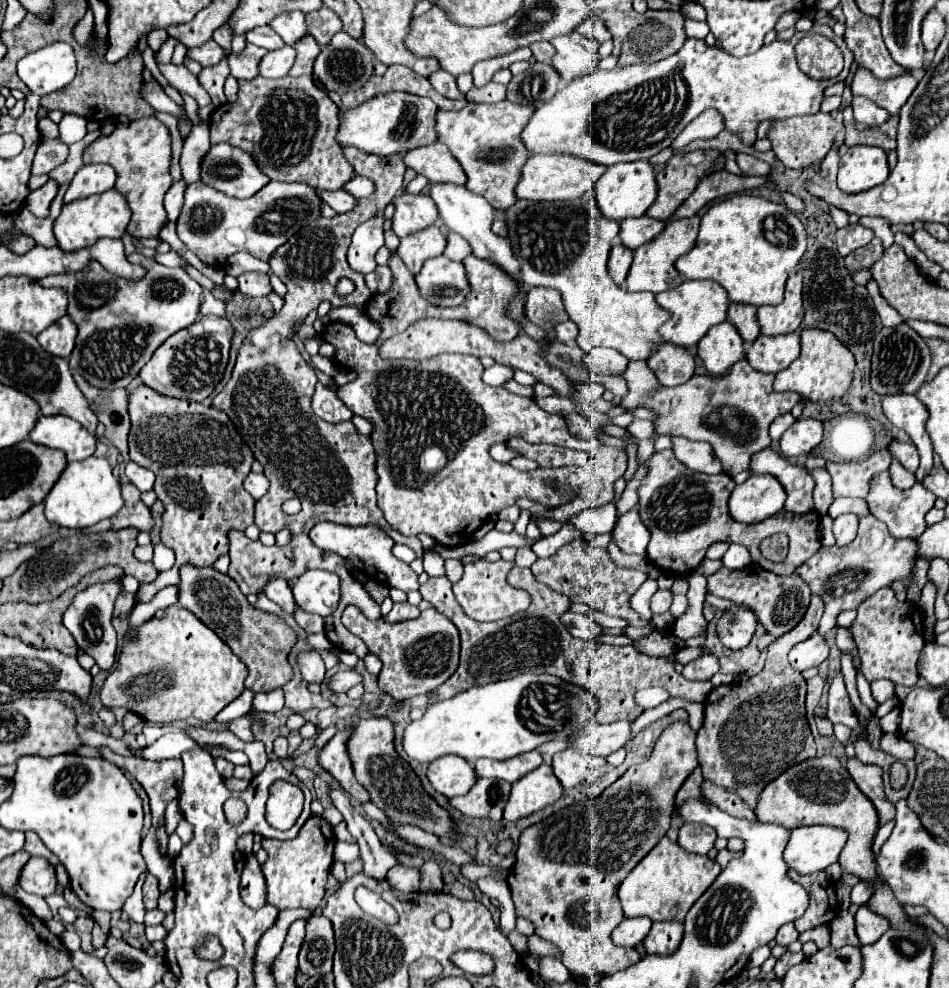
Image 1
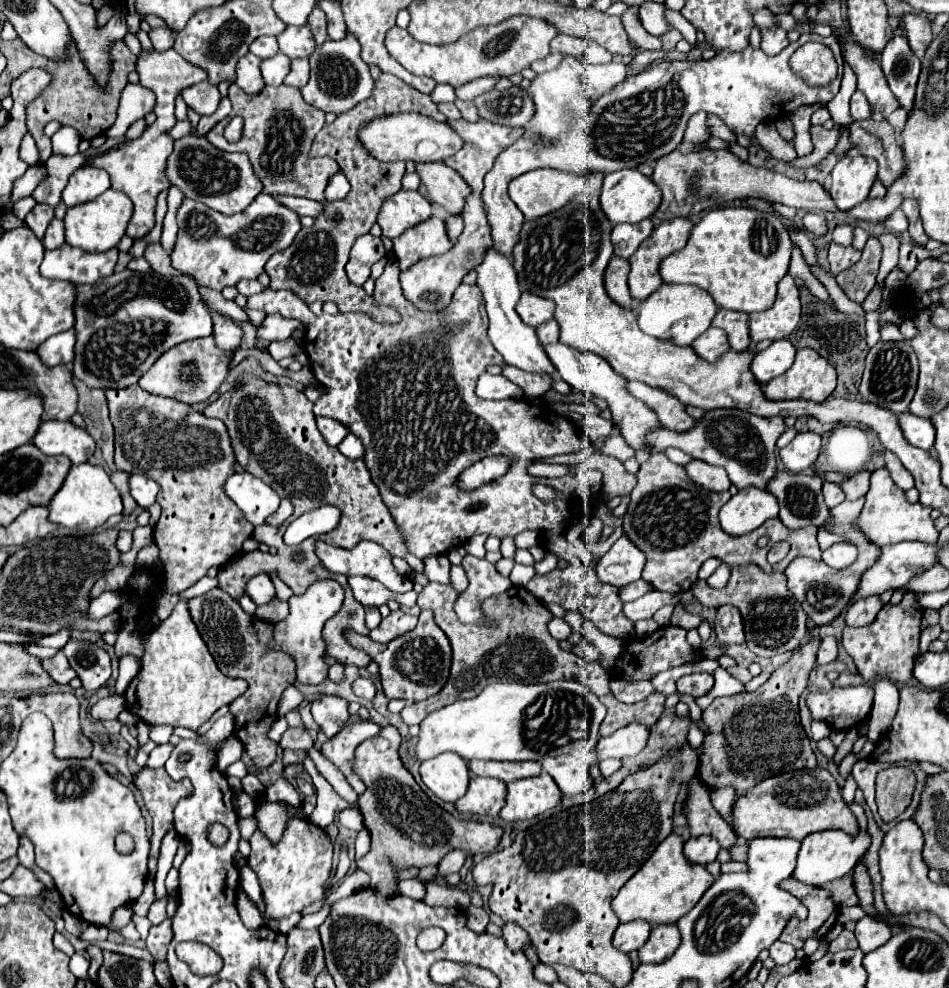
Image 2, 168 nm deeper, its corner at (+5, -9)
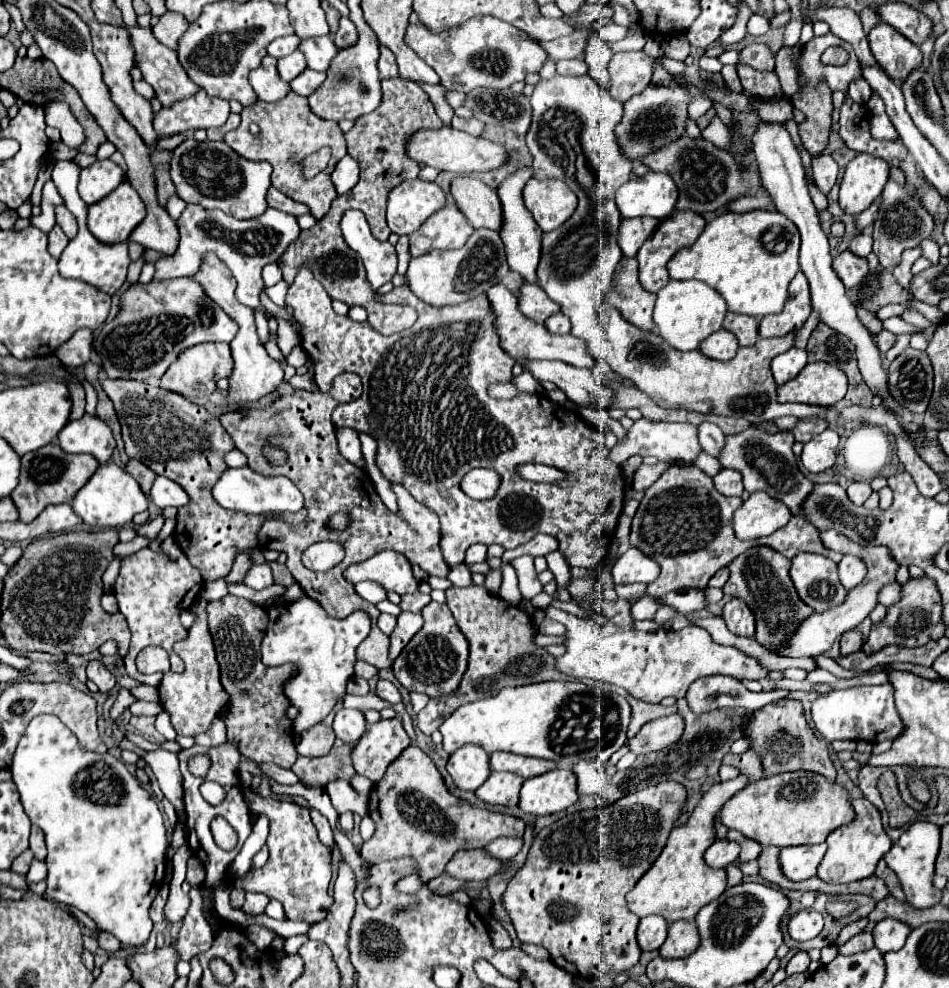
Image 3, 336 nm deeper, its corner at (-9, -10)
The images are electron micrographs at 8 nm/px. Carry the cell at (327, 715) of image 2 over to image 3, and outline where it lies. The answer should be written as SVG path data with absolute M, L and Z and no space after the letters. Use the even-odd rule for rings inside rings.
M340 709L334 715L334 723L332 729L336 733L338 739L342 739L344 743L356 743L362 733L366 731L366 719L364 713L358 709Z

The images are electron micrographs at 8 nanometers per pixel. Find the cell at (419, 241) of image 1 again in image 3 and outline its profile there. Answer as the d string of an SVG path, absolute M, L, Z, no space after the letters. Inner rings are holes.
M446 205L438 213L430 215L422 227L410 233L410 253L412 257L426 255L436 249L460 249L468 237L474 233L474 227L454 205Z

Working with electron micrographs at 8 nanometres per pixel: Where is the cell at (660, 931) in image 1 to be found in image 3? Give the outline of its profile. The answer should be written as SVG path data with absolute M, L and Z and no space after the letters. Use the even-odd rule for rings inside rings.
M678 921L670 925L666 943L658 949L662 959L674 959L674 957L688 957L696 951L700 943L698 929L694 921Z

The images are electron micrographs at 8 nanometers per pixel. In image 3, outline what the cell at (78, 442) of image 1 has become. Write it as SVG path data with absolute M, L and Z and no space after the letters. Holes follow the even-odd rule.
M84 415L78 421L68 421L56 441L66 453L90 453L98 463L106 463L116 447L110 427L90 415Z

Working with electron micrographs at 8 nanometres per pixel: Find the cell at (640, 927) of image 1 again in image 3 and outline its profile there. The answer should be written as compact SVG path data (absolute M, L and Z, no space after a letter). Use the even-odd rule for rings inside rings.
M650 915L650 917L640 919L636 937L642 951L658 949L664 943L666 935L668 935L668 923L660 915Z

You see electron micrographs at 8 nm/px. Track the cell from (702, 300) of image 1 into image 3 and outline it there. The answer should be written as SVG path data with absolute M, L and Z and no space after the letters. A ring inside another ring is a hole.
M670 280L666 287L658 291L656 307L654 307L654 325L656 331L666 343L670 343L678 351L692 351L696 349L708 335L722 329L722 319L726 317L726 301L698 280Z

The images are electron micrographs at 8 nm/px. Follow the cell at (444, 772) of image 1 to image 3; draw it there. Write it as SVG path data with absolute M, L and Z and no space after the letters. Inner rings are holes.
M464 745L450 755L446 771L458 789L476 791L490 775L488 755L478 745Z

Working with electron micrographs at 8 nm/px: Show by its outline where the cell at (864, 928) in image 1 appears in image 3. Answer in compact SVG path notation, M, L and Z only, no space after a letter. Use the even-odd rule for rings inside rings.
M884 919L876 923L872 935L874 935L874 943L880 949L880 953L888 953L888 951L898 951L904 945L910 931L912 929L902 921Z

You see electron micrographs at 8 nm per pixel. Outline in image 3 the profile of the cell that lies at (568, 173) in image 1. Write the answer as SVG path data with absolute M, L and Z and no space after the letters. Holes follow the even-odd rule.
M532 177L524 187L524 205L534 215L542 231L560 227L576 209L576 195L562 179Z

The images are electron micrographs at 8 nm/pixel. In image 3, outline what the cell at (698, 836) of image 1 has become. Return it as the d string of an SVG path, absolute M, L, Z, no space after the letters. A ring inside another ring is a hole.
M716 839L704 853L704 859L710 867L726 867L736 861L740 853L740 845L728 839Z

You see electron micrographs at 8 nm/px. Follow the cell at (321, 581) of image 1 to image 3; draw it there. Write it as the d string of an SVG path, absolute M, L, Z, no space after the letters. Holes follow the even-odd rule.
M302 597L292 603L278 603L278 605L274 603L274 605L266 607L266 613L270 617L270 623L268 623L268 629L266 629L266 635L262 641L262 663L270 665L270 667L284 665L286 661L298 665L298 675L286 683L286 697L290 699L292 705L296 705L300 709L292 727L294 727L294 733L302 733L308 727L320 723L332 711L336 699L346 695L346 681L354 675L356 647L370 633L370 615L366 615L364 611L356 611L354 615L348 615L346 619L334 619L326 611L322 611L322 605L318 605L310 597Z

